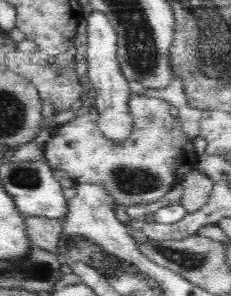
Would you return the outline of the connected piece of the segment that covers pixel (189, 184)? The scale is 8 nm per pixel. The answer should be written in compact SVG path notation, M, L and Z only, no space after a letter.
M202 170L189 171L182 177L182 198L178 201L186 209L187 214L199 211L208 203L210 193L214 189L214 180Z

